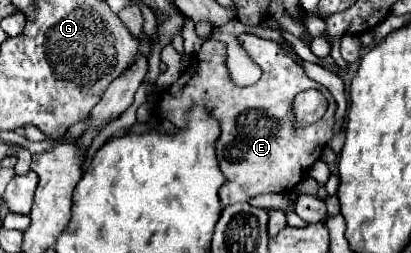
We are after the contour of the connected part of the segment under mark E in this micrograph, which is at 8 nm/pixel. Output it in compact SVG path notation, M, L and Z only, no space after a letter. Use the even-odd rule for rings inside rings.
M242 33L238 37L240 45L244 47L244 51L250 55L250 59L260 65L262 69L262 79L252 85L252 87L238 87L228 73L226 67L226 47L220 41L204 41L204 45L198 49L198 53L194 55L194 61L190 65L190 69L186 73L182 73L172 87L162 93L160 97L160 105L156 115L168 119L170 123L174 123L176 127L182 127L186 123L186 111L192 105L206 105L210 109L210 113L220 121L222 127L222 135L216 141L216 155L218 155L218 163L222 173L228 177L228 183L220 189L220 201L222 205L230 205L230 203L238 203L238 201L248 201L256 195L264 195L264 193L290 193L302 179L302 175L308 173L308 169L320 159L322 149L328 145L328 141L332 139L332 129L334 129L334 111L336 111L336 101L330 95L330 91L326 87L322 87L320 83L312 81L298 63L294 63L290 57L286 57L276 41L268 41L262 39L258 35L252 33ZM306 89L318 89L326 95L328 99L328 111L324 113L322 121L316 121L308 127L300 127L294 129L294 111L292 111L292 103L294 97L300 91Z

